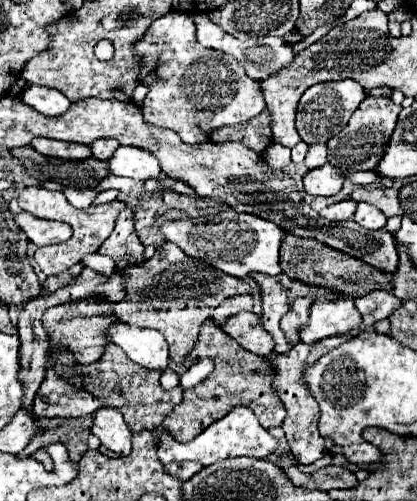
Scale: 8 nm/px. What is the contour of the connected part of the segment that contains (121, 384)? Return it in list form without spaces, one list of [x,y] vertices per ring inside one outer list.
[[[115,344],[107,346],[103,358],[95,362],[95,366],[81,366],[79,374],[87,374],[87,392],[97,396],[105,406],[113,406],[123,412],[131,432],[155,430],[159,422],[163,422],[165,416],[169,416],[171,410],[175,410],[175,406],[179,406],[179,402],[183,400],[179,386],[171,392],[165,392],[159,384],[161,374],[157,370],[135,366],[135,362],[129,360],[127,354],[123,354],[123,350],[119,350],[119,346]]]

